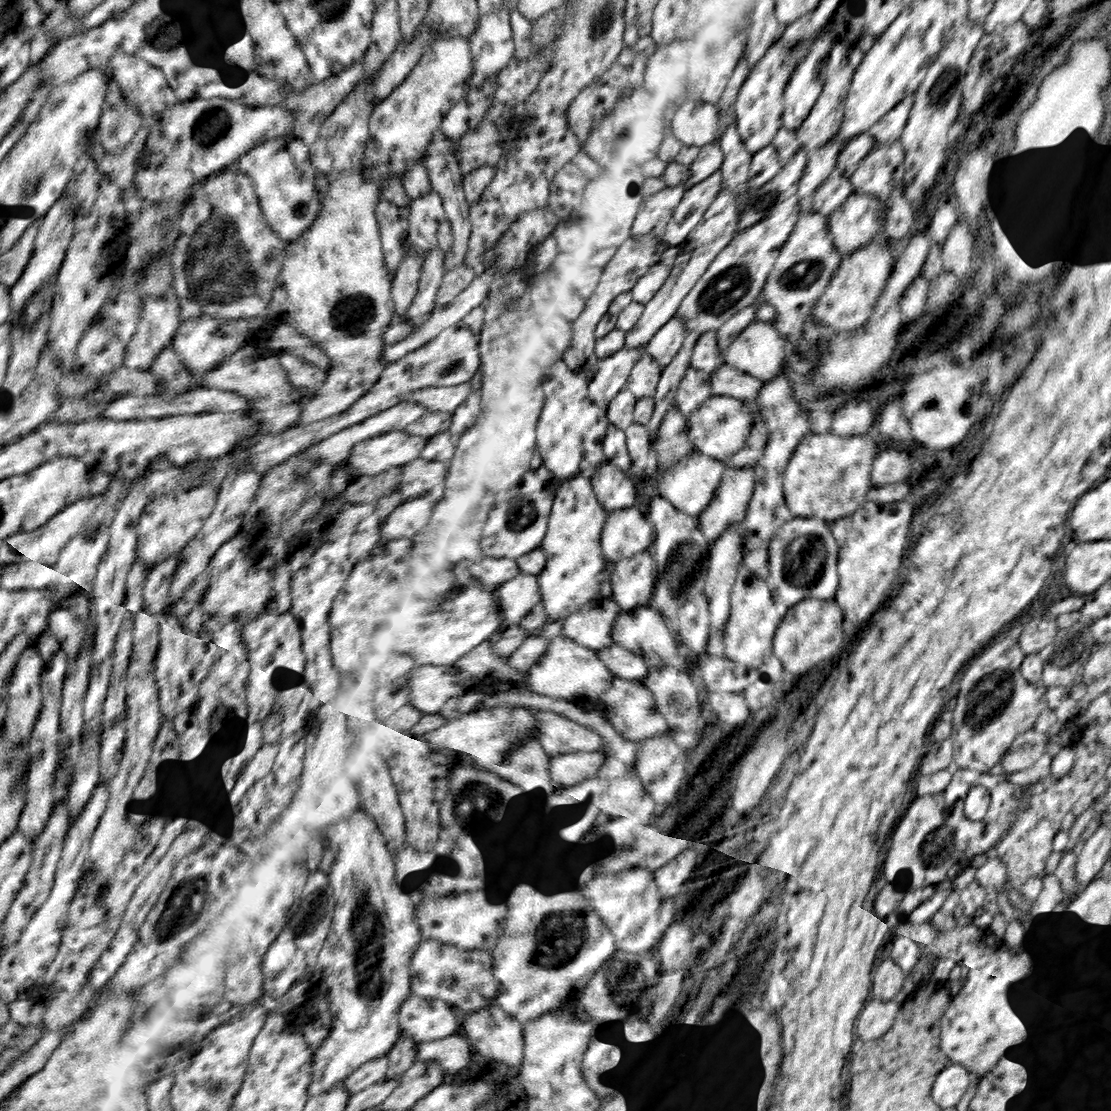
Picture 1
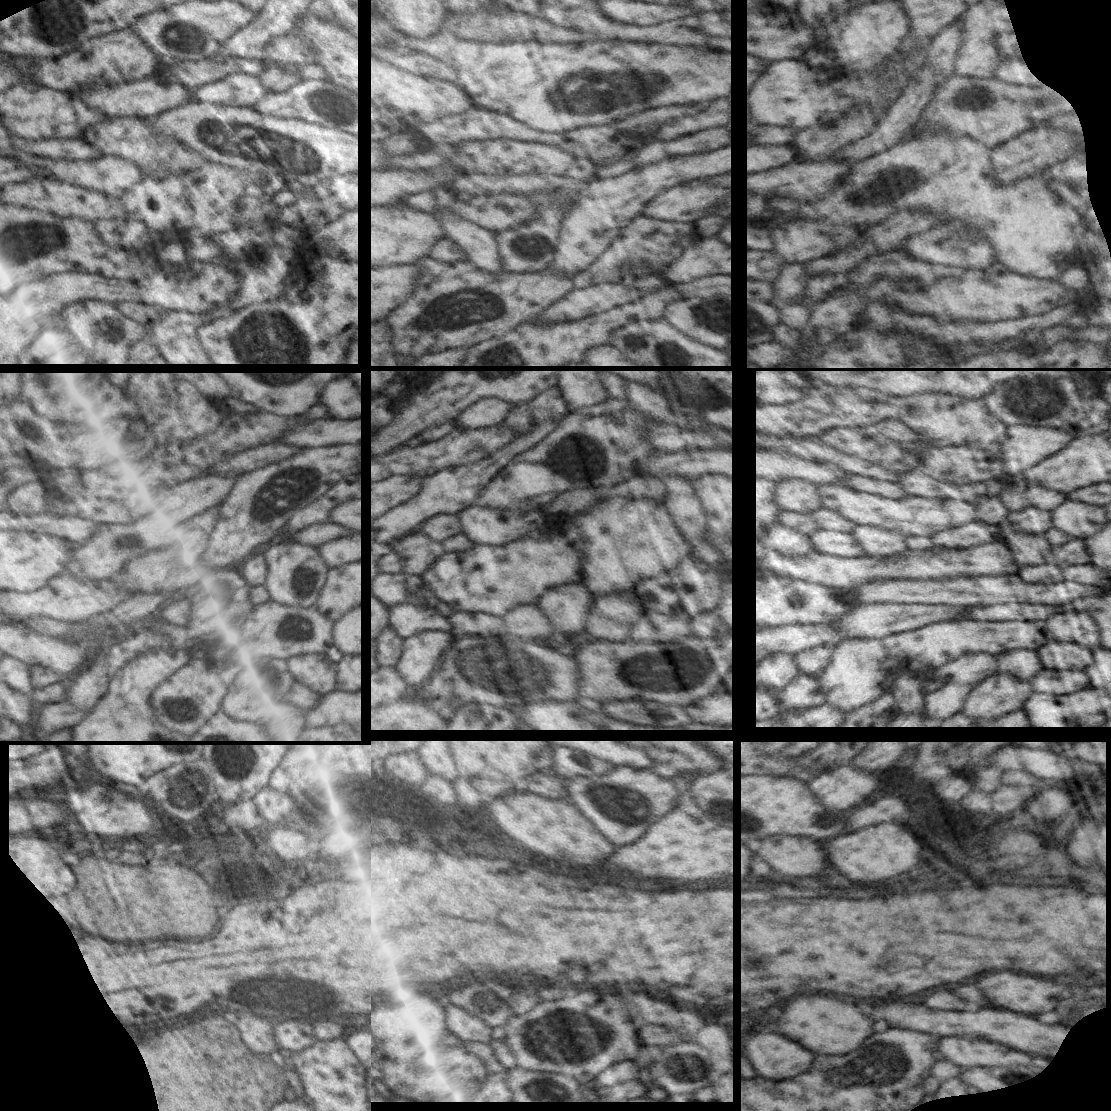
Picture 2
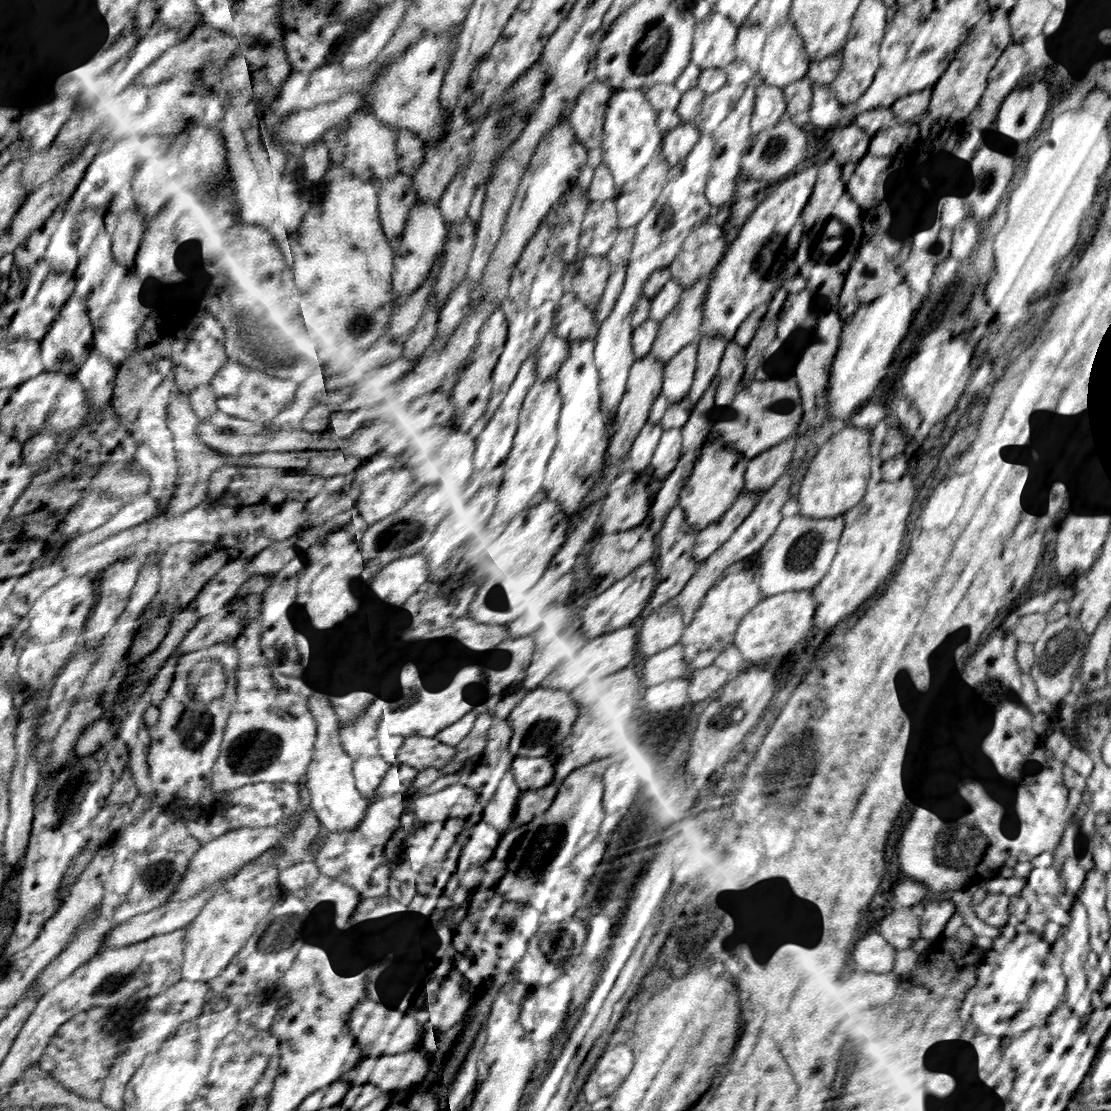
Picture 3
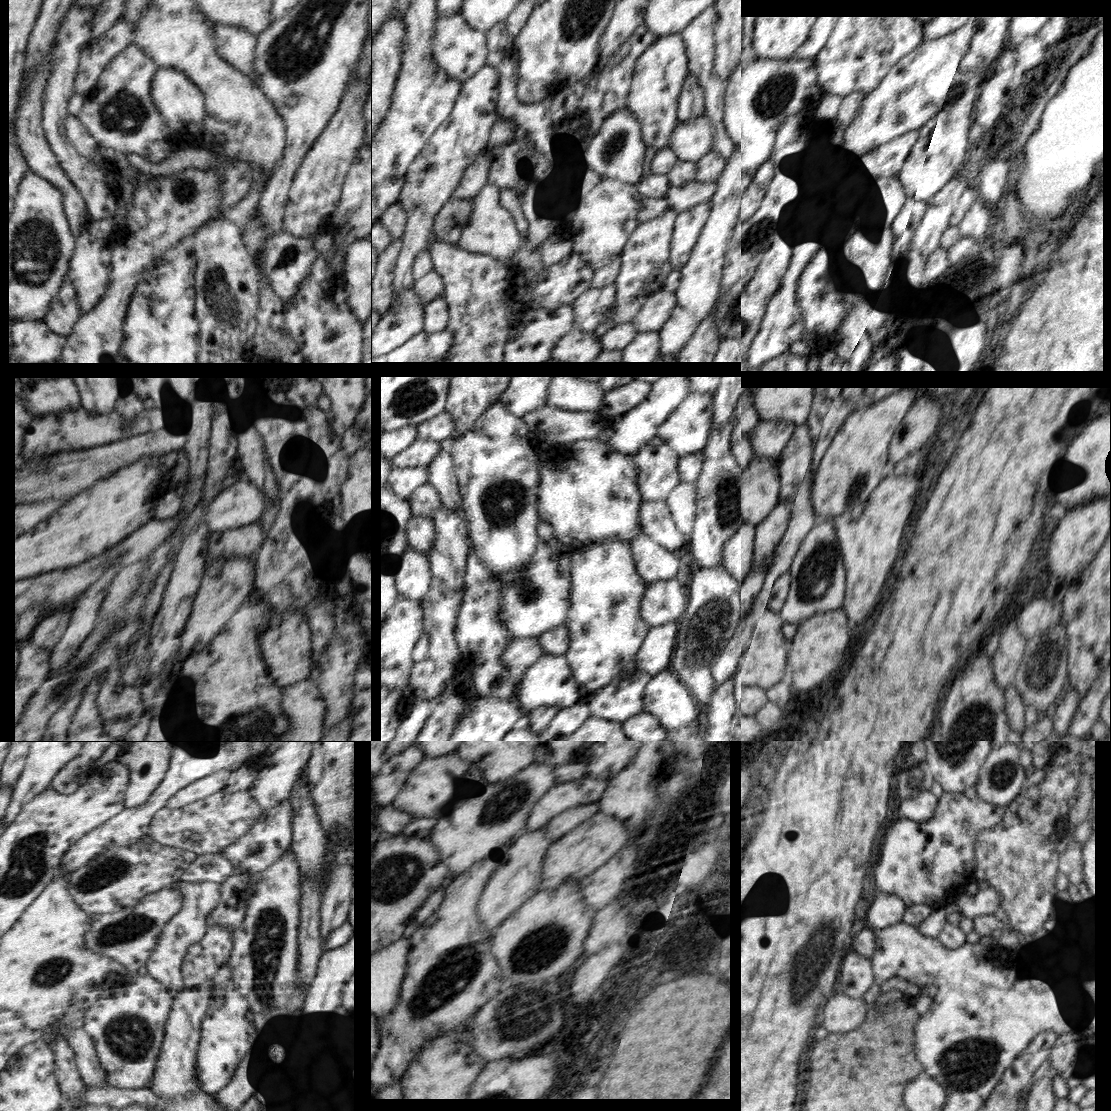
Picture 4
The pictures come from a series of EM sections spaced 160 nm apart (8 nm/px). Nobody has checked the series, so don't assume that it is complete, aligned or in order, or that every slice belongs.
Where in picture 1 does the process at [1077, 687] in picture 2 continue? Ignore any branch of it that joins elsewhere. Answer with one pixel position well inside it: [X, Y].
[882, 170]

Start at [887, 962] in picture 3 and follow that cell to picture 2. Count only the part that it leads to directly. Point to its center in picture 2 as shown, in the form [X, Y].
[293, 1037]

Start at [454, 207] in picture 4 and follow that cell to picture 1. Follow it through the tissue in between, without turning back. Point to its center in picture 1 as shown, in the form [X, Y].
[585, 40]

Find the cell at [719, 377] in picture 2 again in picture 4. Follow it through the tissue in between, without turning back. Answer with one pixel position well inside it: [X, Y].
[401, 397]

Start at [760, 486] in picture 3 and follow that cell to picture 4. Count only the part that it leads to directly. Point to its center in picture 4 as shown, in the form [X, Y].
[796, 460]

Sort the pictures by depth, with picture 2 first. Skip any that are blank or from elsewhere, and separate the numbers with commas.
2, 4, 1, 3

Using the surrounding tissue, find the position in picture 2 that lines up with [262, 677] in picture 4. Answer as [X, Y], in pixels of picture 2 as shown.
[331, 325]

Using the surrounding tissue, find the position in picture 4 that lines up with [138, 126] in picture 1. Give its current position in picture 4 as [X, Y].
[118, 199]

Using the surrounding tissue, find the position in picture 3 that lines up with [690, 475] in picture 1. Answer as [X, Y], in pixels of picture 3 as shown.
[720, 481]

